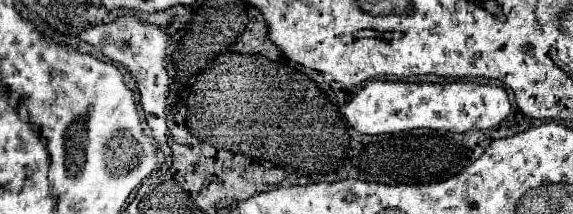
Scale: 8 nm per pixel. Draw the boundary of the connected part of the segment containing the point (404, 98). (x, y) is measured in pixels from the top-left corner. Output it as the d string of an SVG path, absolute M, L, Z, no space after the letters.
M368 82L346 106L348 124L360 134L396 134L414 128L484 130L508 116L508 92L502 86L473 82Z

